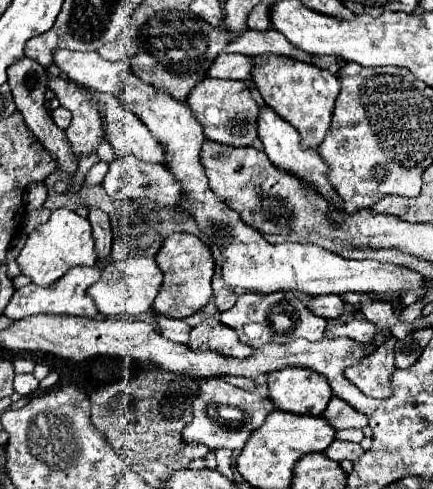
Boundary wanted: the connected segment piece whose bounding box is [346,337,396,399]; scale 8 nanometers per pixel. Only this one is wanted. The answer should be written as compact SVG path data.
M388 339L384 345L380 345L372 355L368 355L366 359L362 359L360 363L352 365L346 369L346 377L366 395L370 397L376 397L376 399L384 399L384 397L390 397L390 375L394 373L394 343L396 339Z

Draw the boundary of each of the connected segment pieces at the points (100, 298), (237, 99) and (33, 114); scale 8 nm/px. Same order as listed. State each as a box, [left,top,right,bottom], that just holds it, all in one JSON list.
[[86,257,162,317],[186,77,258,147],[8,57,78,173]]

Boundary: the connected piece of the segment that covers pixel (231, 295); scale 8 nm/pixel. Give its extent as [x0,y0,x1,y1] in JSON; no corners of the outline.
[214,289,236,311]

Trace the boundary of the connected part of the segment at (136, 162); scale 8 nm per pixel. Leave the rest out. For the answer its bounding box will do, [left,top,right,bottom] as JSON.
[102,157,180,205]

